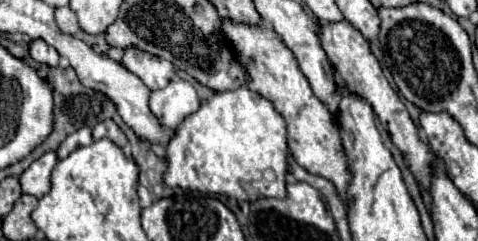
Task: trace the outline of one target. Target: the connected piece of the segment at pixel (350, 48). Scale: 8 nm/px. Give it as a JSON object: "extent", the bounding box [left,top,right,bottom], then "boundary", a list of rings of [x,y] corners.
{"extent":[318,19,434,189],"boundary":[[[342,19],[342,21],[338,21],[338,23],[320,23],[320,25],[318,25],[318,37],[320,37],[322,49],[324,49],[326,55],[328,55],[328,61],[334,65],[336,75],[340,75],[342,83],[344,83],[350,91],[354,91],[356,95],[364,97],[364,99],[372,105],[372,109],[374,109],[374,113],[378,115],[382,127],[392,135],[392,141],[394,141],[396,147],[404,153],[406,163],[408,163],[410,171],[414,173],[416,181],[418,181],[424,189],[428,189],[428,185],[430,185],[430,175],[432,175],[432,167],[430,167],[430,165],[432,165],[434,155],[432,155],[430,147],[420,139],[418,127],[412,123],[412,119],[410,119],[410,115],[408,115],[404,103],[398,99],[396,91],[394,91],[394,89],[390,87],[390,83],[386,81],[380,63],[376,61],[376,57],[374,57],[372,51],[370,51],[368,41],[362,37],[362,33],[360,33],[354,25],[352,25],[350,21],[346,21],[346,19]]]}

